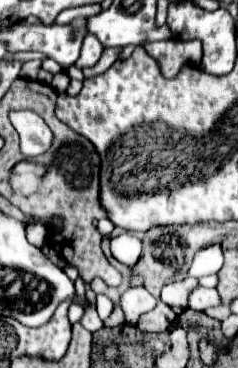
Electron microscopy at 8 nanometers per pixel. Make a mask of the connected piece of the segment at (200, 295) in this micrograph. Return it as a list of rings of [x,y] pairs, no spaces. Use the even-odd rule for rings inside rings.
[[[217,275],[199,278],[199,287],[190,293],[187,309],[203,311],[208,307],[220,305],[221,298],[216,290],[217,284]]]

